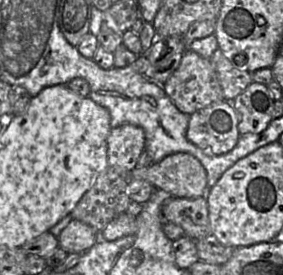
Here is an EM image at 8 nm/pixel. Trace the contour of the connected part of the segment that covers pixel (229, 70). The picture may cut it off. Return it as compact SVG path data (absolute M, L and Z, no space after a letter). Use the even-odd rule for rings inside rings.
M221 49L214 51L210 61L217 73L225 101L232 102L252 83L252 74L246 70L240 70L235 62L223 55Z

